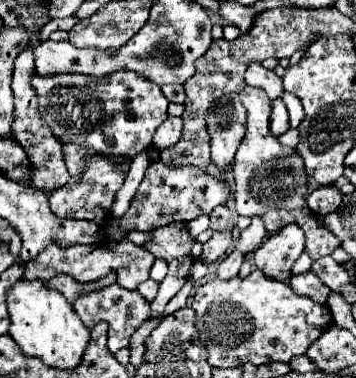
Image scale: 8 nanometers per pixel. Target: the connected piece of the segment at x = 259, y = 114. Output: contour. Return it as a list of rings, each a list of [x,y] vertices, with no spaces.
[[[245,85],[239,93],[241,103],[247,109],[247,133],[237,149],[235,163],[233,163],[233,175],[235,175],[235,203],[237,213],[247,217],[261,217],[267,231],[277,231],[287,223],[297,223],[305,229],[307,247],[305,251],[315,261],[319,257],[331,255],[333,249],[339,245],[339,239],[323,229],[311,215],[311,209],[305,201],[307,191],[307,177],[303,169],[301,157],[295,153],[295,149],[281,147],[275,137],[269,133],[269,113],[271,113],[271,99],[263,89]]]

